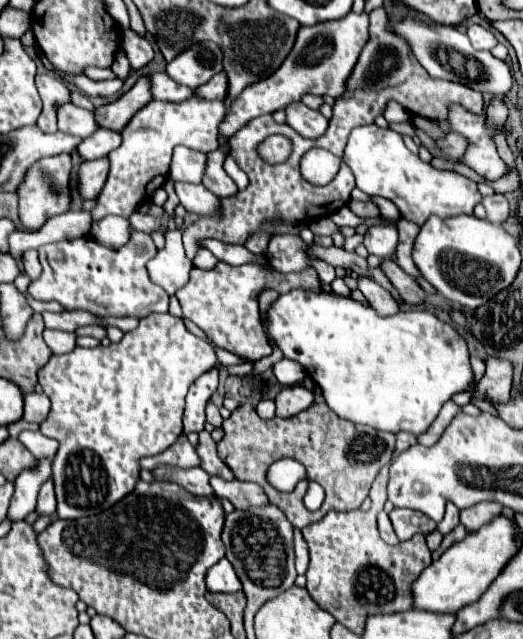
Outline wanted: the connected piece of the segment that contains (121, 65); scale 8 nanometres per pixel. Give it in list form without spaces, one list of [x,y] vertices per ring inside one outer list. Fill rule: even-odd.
[[[124,53],[116,55],[116,59],[114,59],[114,63],[112,63],[112,67],[110,67],[110,69],[114,71],[114,75],[116,75],[118,79],[126,81],[126,77],[130,75],[130,63],[128,63],[126,55],[124,55]]]

